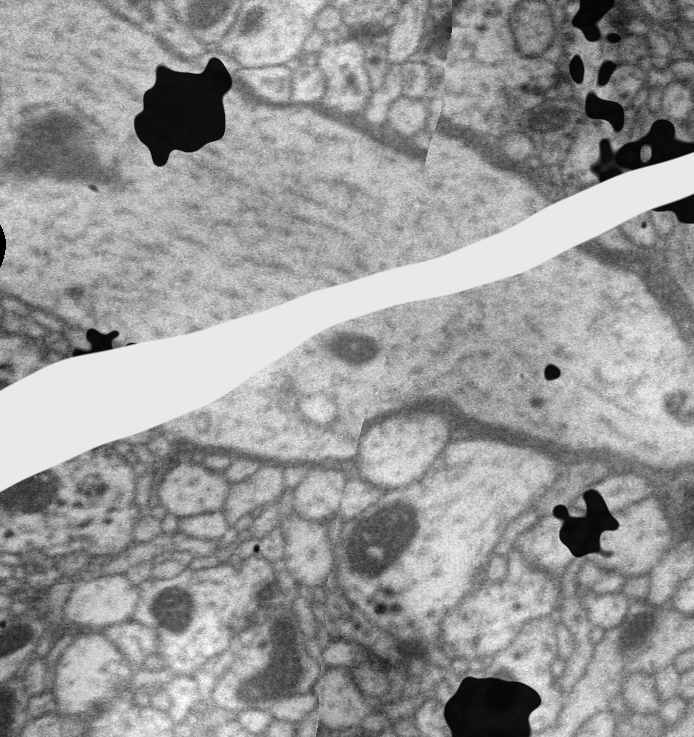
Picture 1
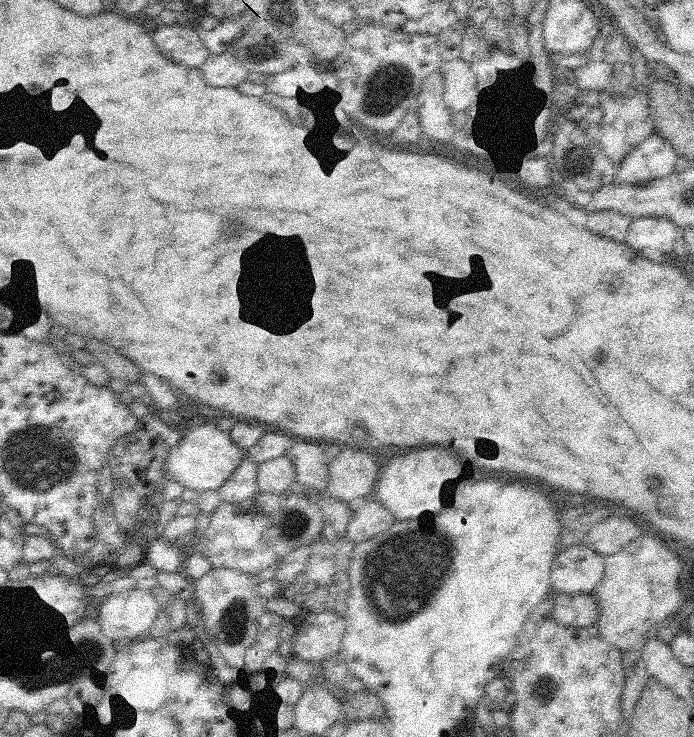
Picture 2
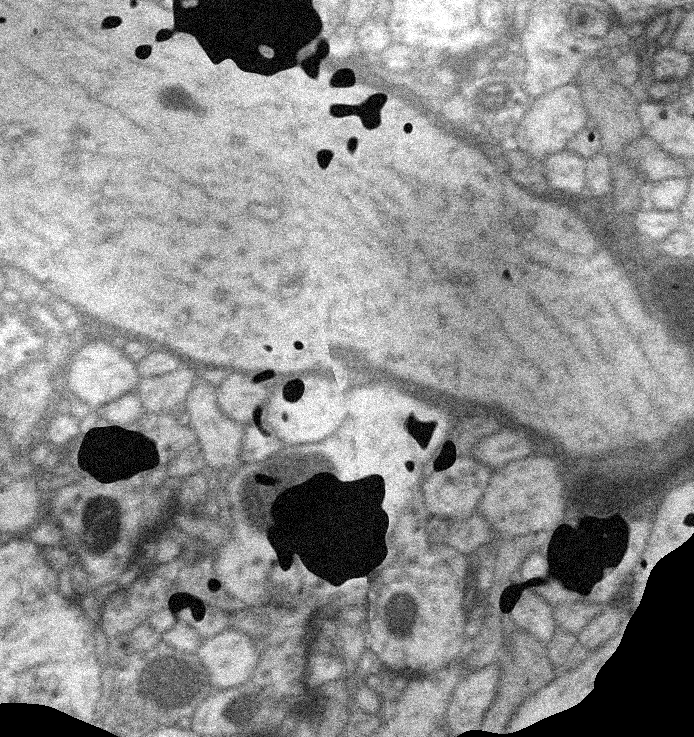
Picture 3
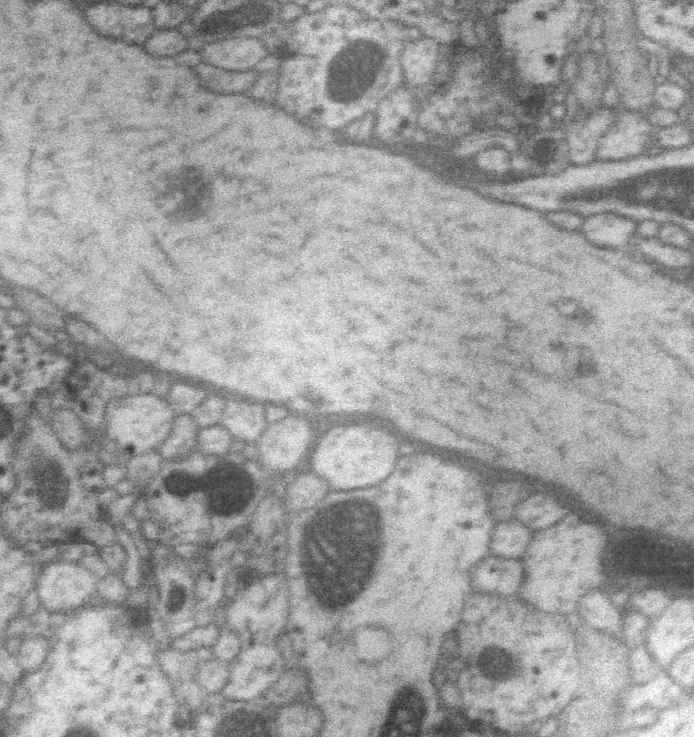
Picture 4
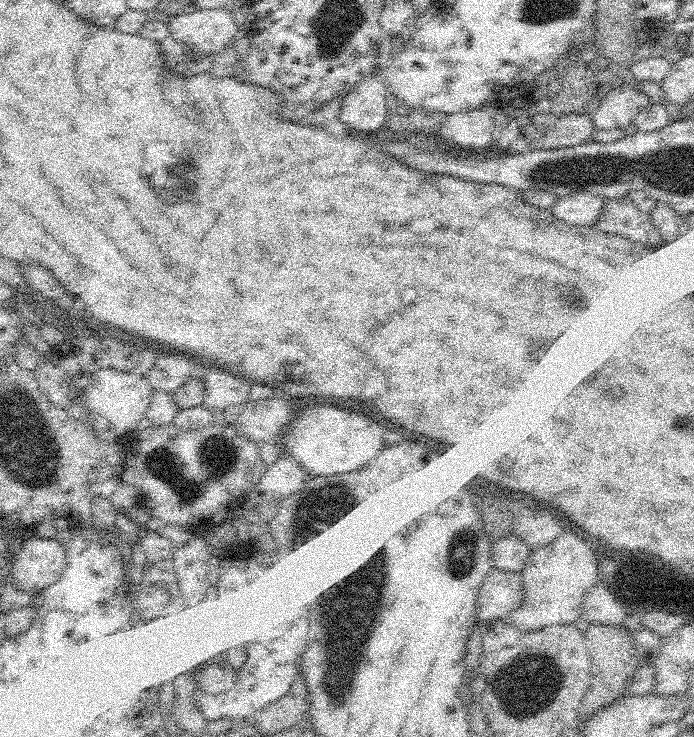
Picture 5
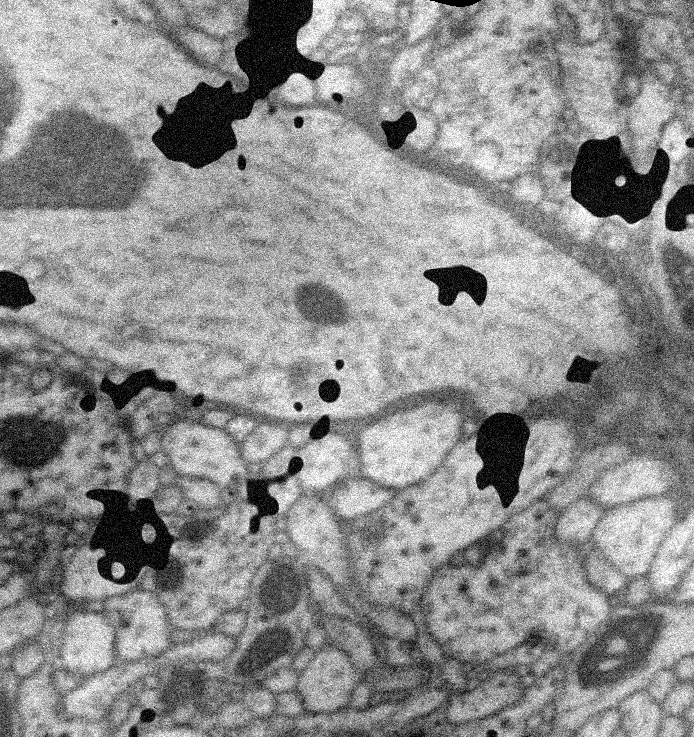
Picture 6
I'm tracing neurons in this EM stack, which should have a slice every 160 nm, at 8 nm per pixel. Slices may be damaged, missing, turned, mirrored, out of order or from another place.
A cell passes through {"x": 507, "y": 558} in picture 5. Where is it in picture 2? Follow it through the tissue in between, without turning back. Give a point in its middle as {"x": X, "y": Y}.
{"x": 577, "y": 570}

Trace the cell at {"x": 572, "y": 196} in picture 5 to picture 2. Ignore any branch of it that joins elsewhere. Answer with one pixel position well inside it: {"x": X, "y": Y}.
{"x": 645, "y": 233}

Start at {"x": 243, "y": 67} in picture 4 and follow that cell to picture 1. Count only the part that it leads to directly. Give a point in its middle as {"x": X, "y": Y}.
{"x": 270, "y": 31}

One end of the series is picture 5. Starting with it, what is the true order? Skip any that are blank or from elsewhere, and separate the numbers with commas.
5, 4, 2, 3, 1, 6

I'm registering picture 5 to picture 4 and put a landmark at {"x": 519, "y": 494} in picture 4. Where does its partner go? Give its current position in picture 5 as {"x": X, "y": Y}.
{"x": 530, "y": 509}

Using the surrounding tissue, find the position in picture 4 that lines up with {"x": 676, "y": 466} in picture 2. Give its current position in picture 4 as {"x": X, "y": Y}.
{"x": 639, "y": 459}

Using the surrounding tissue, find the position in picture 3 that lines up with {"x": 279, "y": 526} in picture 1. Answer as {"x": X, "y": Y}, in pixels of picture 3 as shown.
{"x": 203, "y": 432}

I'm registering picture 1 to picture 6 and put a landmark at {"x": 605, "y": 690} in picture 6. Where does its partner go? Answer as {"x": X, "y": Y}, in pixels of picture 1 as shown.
{"x": 614, "y": 686}

